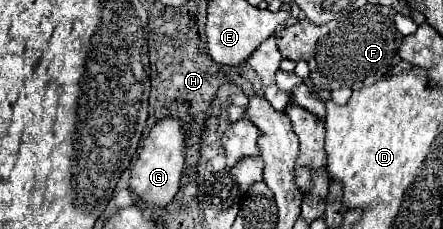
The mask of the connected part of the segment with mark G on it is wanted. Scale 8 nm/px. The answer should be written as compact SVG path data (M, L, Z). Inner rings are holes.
M173 116L159 120L149 130L145 140L141 142L139 156L137 156L135 166L131 170L129 188L133 192L137 192L145 202L151 202L151 204L165 206L167 202L171 202L179 190L179 180L183 174L183 166L185 166L183 150L185 150L185 130L183 130L181 122Z

